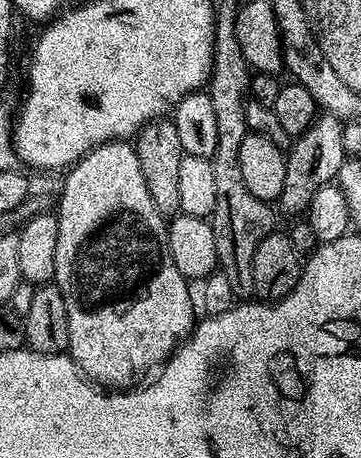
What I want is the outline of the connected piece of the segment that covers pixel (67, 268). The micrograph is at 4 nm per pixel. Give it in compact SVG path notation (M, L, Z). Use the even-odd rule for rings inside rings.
M115 141L102 143L93 147L84 158L78 160L65 172L66 180L62 183L62 196L58 199L58 236L56 237L56 269L53 282L64 297L64 309L68 313L68 354L85 378L106 389L126 389L131 386L134 375L146 371L149 367L157 368L174 354L174 348L189 336L194 329L196 303L190 300L191 284L176 269L176 261L172 261L172 253L166 240L167 224L164 216L152 205L152 197L148 194L148 185L144 185L144 175L140 173L140 161L137 150L129 142Z

